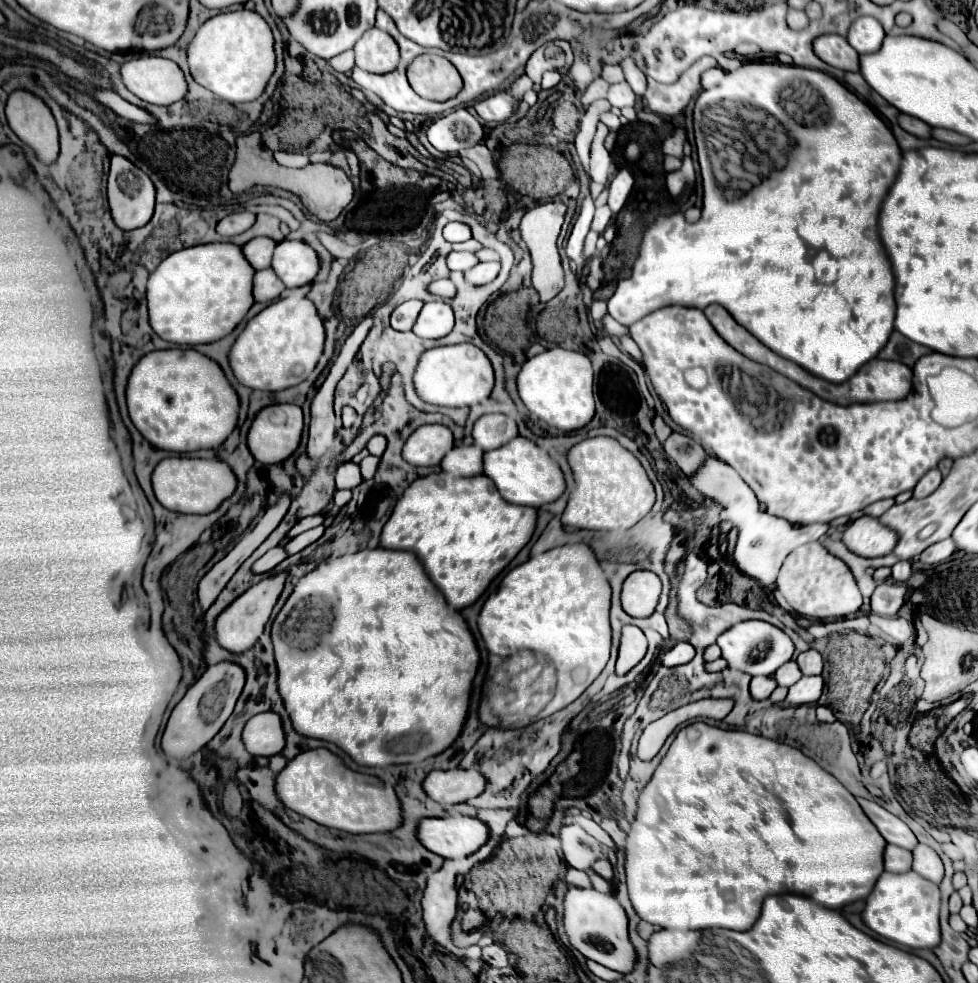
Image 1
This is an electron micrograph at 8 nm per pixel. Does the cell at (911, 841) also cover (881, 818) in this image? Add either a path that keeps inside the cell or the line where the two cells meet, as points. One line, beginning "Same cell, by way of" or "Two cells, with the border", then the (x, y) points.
Same cell, by way of (896, 830)

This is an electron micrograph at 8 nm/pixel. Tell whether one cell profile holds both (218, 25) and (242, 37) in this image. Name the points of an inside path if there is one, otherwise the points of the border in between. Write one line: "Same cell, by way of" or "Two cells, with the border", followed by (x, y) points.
Same cell, by way of (229, 32)

